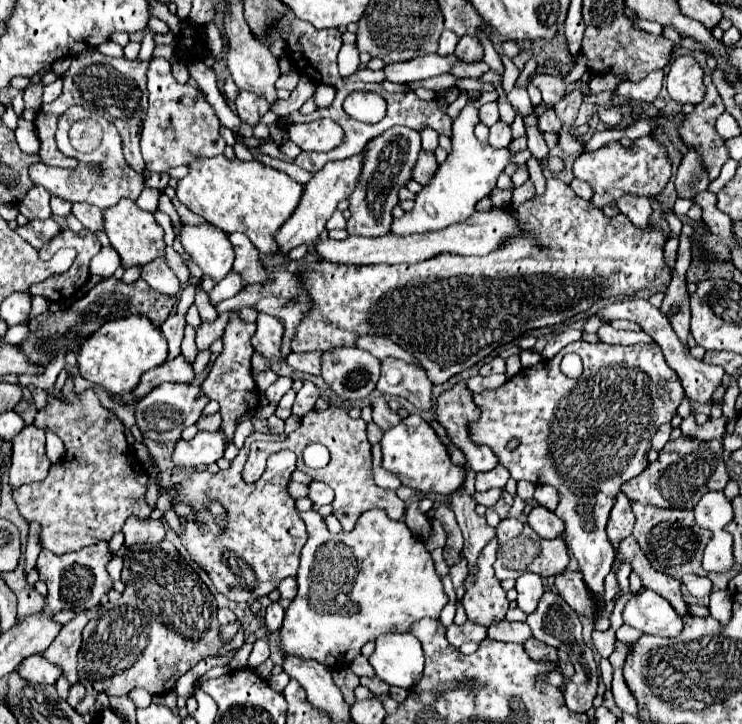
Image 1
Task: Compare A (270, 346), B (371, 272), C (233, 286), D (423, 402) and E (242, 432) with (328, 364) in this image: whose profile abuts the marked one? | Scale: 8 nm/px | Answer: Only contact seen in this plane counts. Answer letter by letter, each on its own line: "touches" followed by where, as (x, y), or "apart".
A: apart
B: touches (338, 346)
C: apart
D: touches (379, 375)
E: apart

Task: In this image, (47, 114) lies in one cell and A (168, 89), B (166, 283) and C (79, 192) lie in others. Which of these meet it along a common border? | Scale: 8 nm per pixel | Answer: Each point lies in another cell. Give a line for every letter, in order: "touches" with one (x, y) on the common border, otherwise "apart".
A: touches (144, 116)
B: apart
C: touches (57, 143)

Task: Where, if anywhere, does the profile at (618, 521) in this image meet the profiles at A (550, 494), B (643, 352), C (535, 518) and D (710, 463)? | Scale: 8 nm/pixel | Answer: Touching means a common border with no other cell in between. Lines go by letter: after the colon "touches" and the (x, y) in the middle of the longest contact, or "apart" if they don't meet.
A: apart
B: touches (608, 520)
C: apart
D: touches (626, 495)

